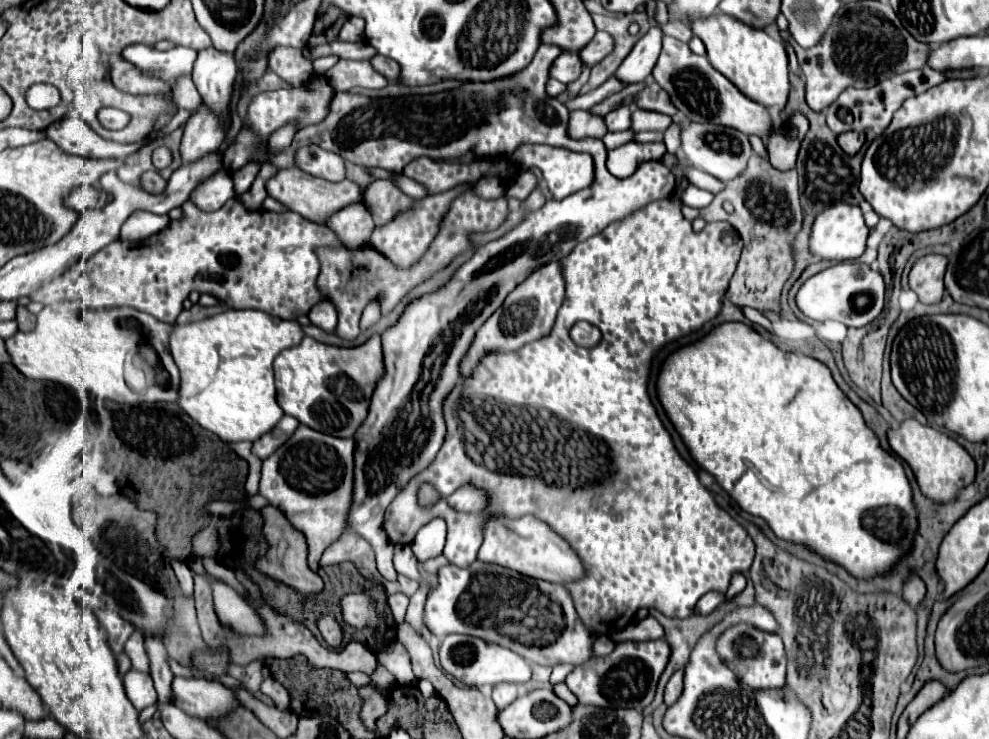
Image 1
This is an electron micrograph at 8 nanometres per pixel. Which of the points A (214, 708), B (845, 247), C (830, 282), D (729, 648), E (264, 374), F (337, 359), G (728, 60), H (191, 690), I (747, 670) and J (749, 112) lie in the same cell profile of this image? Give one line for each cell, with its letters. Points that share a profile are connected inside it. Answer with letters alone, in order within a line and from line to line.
A H
B
C
D I
E
F
G
J

